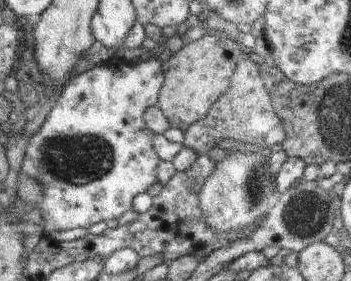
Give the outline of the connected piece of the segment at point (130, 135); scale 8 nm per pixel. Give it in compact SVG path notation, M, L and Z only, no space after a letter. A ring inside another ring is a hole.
M153 57L148 61L138 61L138 63L134 63L134 65L130 65L130 63L126 65L124 61L118 63L118 65L102 65L86 70L85 72L79 72L69 79L62 93L60 93L58 101L56 101L54 107L50 109L40 129L30 136L21 163L22 173L32 177L42 186L43 200L38 202L36 209L40 211L40 216L42 217L40 224L44 229L44 236L52 237L56 231L64 231L75 227L84 227L84 229L86 229L90 227L90 225L94 225L94 223L100 221L106 222L110 221L110 219L117 219L120 215L124 215L126 211L133 209L132 200L138 193L147 192L149 187L152 187L154 183L158 182L156 167L158 167L160 160L158 159L158 155L154 153L154 147L152 147L152 137L154 137L155 133L152 133L152 131L146 127L144 111L152 105L158 106L158 95L164 78L165 73L162 72L160 61L158 61L157 57Z

